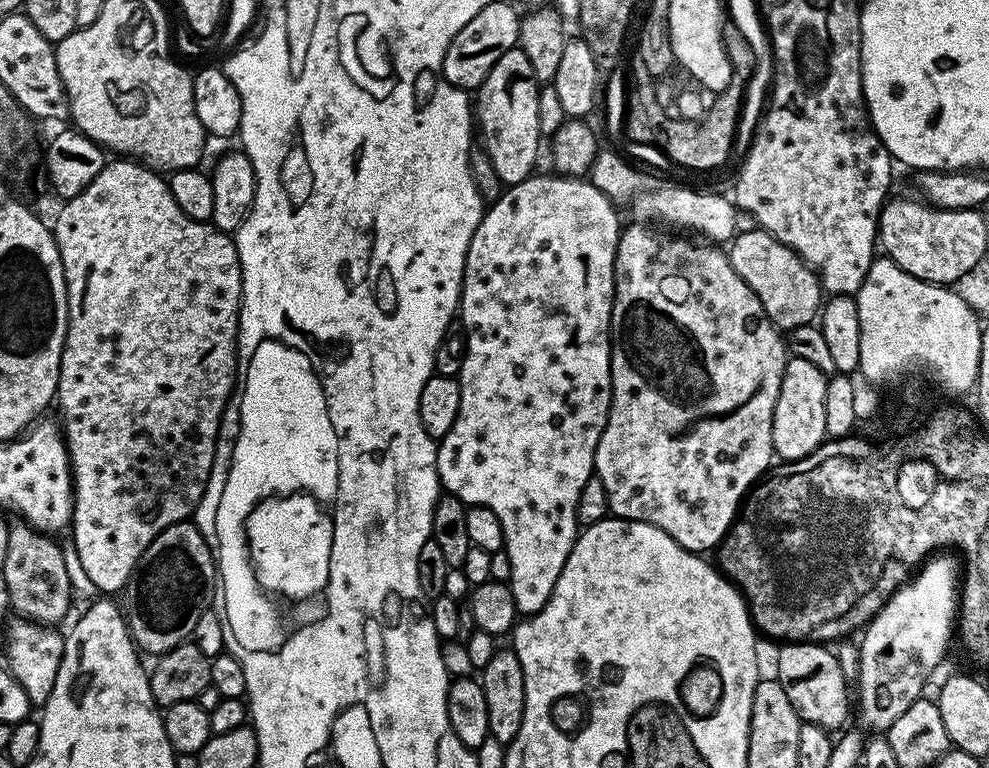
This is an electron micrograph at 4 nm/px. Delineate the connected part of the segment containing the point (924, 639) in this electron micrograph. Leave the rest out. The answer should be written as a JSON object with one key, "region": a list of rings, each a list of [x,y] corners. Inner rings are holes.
{"region":[[[936,556],[925,559],[919,565],[920,573],[913,578],[909,584],[901,583],[896,591],[889,597],[887,602],[880,608],[879,612],[872,620],[869,620],[866,627],[863,629],[864,637],[858,640],[860,649],[860,675],[858,683],[860,683],[860,720],[869,728],[869,733],[884,734],[890,726],[894,726],[894,722],[898,718],[902,718],[902,714],[906,714],[906,710],[910,710],[910,706],[915,700],[921,699],[925,695],[924,683],[932,676],[932,671],[939,666],[944,660],[944,655],[948,652],[948,643],[954,640],[954,629],[958,624],[958,601],[962,591],[962,564],[961,561],[956,561],[952,556]]]}

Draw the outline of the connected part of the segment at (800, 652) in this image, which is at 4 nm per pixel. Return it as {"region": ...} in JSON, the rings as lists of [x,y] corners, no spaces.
{"region":[[[788,642],[781,648],[774,678],[786,690],[786,698],[790,698],[790,706],[794,706],[801,721],[829,730],[843,729],[848,720],[848,688],[835,651],[820,642]]]}

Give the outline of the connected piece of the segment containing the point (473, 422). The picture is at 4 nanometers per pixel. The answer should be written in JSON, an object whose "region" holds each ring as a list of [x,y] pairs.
{"region":[[[533,174],[522,182],[505,187],[502,195],[487,205],[483,218],[478,222],[478,230],[474,230],[474,238],[470,238],[470,246],[468,247],[466,262],[464,263],[464,286],[460,290],[460,306],[458,309],[458,320],[461,320],[459,323],[462,325],[462,331],[466,337],[464,361],[458,377],[462,402],[458,402],[458,418],[454,418],[454,426],[450,426],[450,434],[446,434],[441,438],[436,450],[436,472],[440,475],[443,491],[447,495],[457,496],[466,506],[481,504],[490,510],[494,510],[494,514],[498,514],[498,522],[502,522],[502,530],[504,531],[503,549],[508,552],[510,558],[510,587],[513,600],[516,603],[517,613],[524,618],[532,616],[538,610],[542,610],[542,606],[546,606],[550,594],[554,594],[554,586],[558,582],[558,574],[562,574],[562,566],[566,566],[566,558],[570,558],[570,550],[576,545],[578,535],[576,522],[578,494],[582,494],[582,486],[586,486],[588,479],[594,475],[598,438],[602,438],[602,430],[606,426],[606,418],[610,410],[610,402],[612,401],[612,298],[616,290],[616,247],[620,241],[620,233],[622,231],[622,223],[620,224],[619,218],[616,217],[618,208],[617,205],[609,202],[606,194],[602,194],[602,190],[598,190],[592,185],[591,179],[559,174],[551,175],[539,176],[539,174]]]}

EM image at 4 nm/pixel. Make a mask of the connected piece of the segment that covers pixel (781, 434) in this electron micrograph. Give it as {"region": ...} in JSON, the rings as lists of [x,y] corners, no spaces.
{"region":[[[792,356],[785,363],[778,402],[772,419],[772,450],[781,461],[804,459],[826,440],[826,386],[829,377],[806,358]]]}

